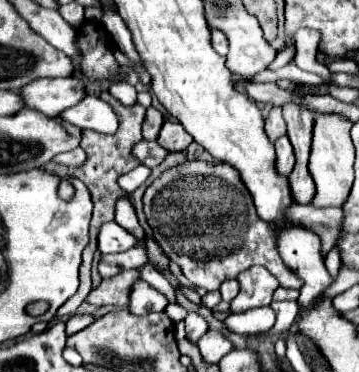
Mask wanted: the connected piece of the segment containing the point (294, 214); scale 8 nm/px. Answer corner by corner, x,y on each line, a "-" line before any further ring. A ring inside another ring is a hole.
291,205
291,209
287,209
287,221
283,221
283,223
307,225
307,229
311,229
315,235
319,235
321,245
323,245
323,257
327,257
327,253
333,249
333,245
341,233
341,229
339,229
341,217
343,217
343,213
339,207
317,209
313,205
309,205
309,207

